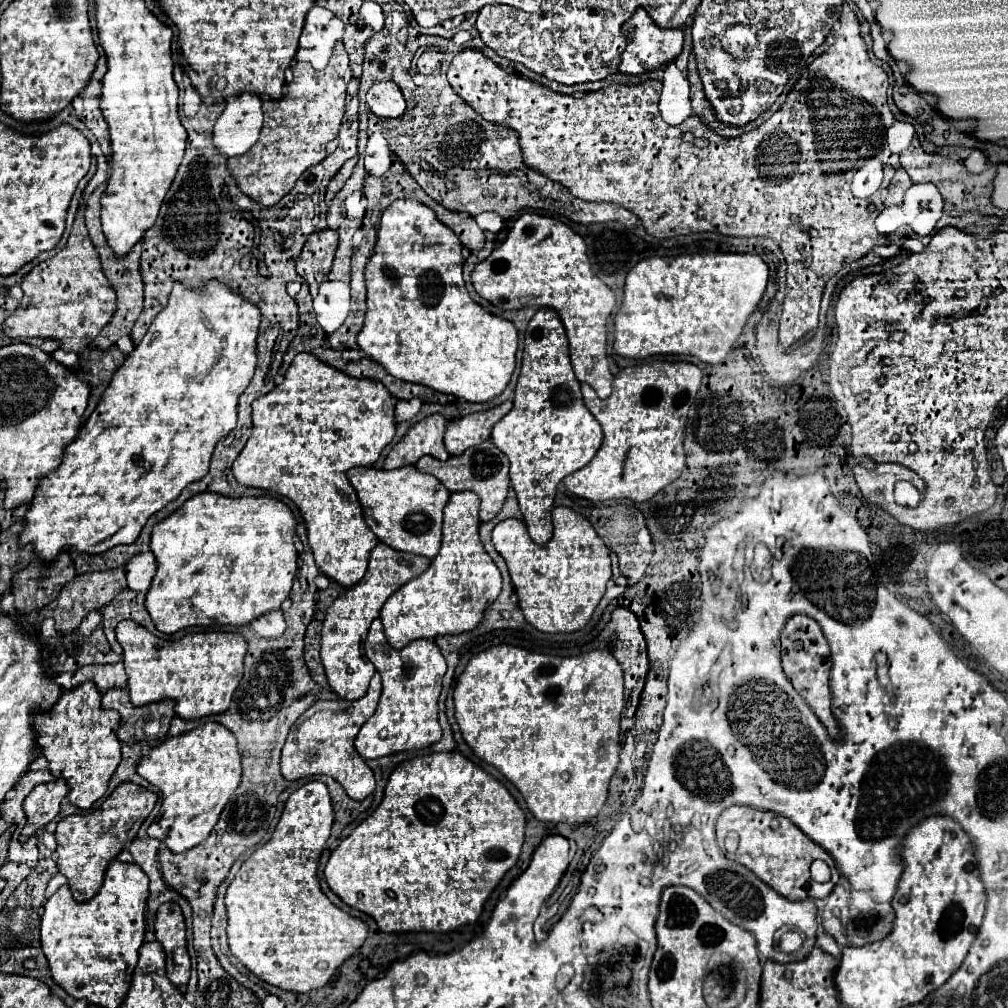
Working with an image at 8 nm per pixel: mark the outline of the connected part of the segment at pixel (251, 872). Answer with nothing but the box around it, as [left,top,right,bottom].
[226,781,368,993]

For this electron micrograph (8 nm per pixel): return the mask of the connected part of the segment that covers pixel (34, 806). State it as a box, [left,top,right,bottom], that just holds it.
[24,779,68,829]

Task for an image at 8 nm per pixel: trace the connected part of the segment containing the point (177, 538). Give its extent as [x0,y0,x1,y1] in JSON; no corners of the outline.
[146,493,298,633]

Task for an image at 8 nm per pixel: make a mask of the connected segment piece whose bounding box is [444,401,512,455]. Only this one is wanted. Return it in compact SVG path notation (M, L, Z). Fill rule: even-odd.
M504 401L502 405L480 411L480 413L470 413L458 419L452 419L448 423L446 435L444 435L444 445L450 455L460 455L468 447L480 445L482 441L490 439L492 427L512 409L512 401Z

